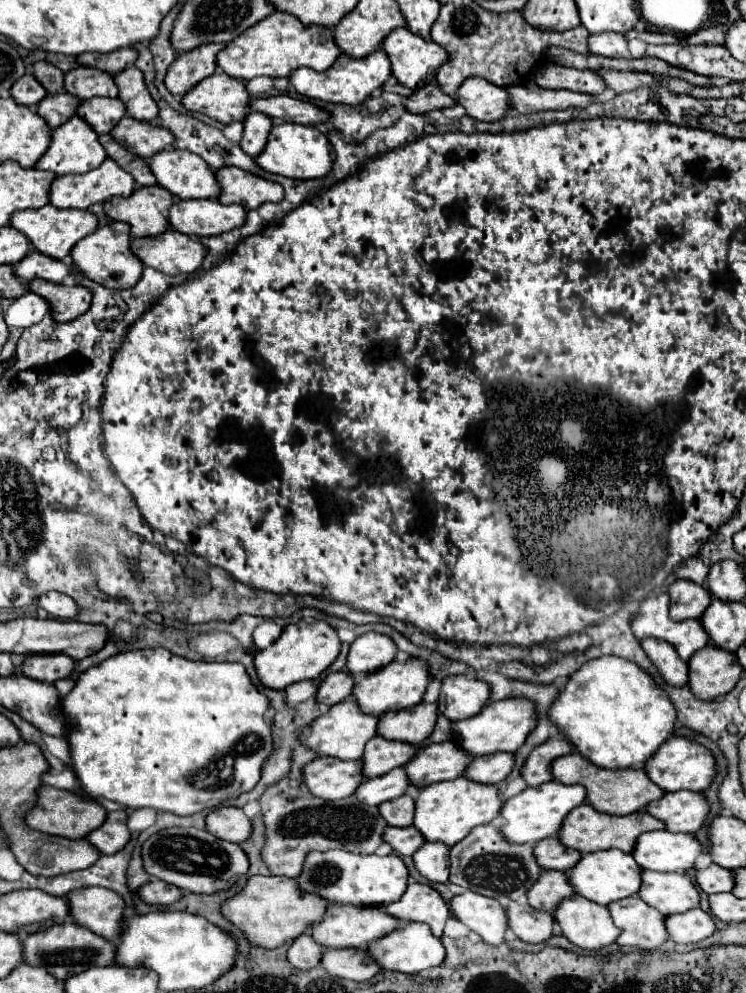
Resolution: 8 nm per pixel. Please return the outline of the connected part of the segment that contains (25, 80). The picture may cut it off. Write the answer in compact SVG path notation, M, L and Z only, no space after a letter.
M23 75L17 83L13 83L11 87L11 97L15 103L19 105L27 105L27 107L35 107L43 97L45 97L45 89L41 87L41 83L31 75Z

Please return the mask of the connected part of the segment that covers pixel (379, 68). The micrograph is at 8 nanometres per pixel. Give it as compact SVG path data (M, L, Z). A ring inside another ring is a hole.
M377 49L365 59L353 59L347 55L339 55L333 67L323 73L317 73L307 67L299 67L289 75L289 87L293 87L299 95L309 99L319 99L325 103L343 103L343 105L361 105L367 97L381 89L381 85L391 77L391 65L385 57L383 49Z

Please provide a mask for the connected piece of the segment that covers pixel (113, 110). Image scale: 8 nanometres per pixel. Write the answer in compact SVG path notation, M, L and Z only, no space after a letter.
M93 97L77 109L77 115L85 119L99 135L111 131L115 123L125 115L125 105L119 99L107 99L107 97Z

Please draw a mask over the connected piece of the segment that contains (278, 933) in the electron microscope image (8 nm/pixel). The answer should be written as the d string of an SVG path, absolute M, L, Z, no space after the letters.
M255 875L247 881L241 893L237 893L235 897L223 903L221 911L233 925L237 925L249 937L253 945L275 949L275 947L281 947L283 943L293 941L301 933L311 929L313 923L321 921L329 905L331 901L321 899L319 895L301 891L295 879L285 879L277 875L271 875L271 877Z

